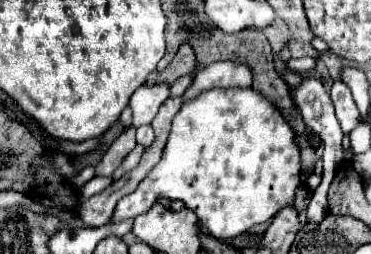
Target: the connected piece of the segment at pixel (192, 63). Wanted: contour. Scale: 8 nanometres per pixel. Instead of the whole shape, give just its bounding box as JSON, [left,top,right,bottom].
[148,45,196,85]

